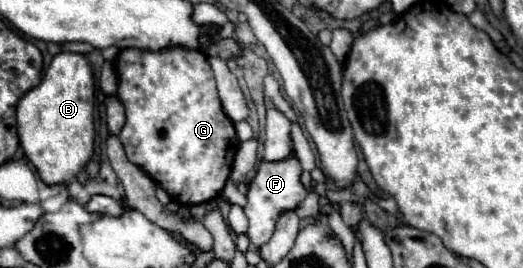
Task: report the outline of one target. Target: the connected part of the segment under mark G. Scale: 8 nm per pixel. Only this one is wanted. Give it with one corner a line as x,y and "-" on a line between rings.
121,49
113,61
113,67
119,79
117,97
125,105
127,115
125,127
119,133
127,159
141,167
179,205
197,205
215,199
231,175
239,139
233,121
221,107
213,69
207,57
201,51
187,49
165,49
159,53

